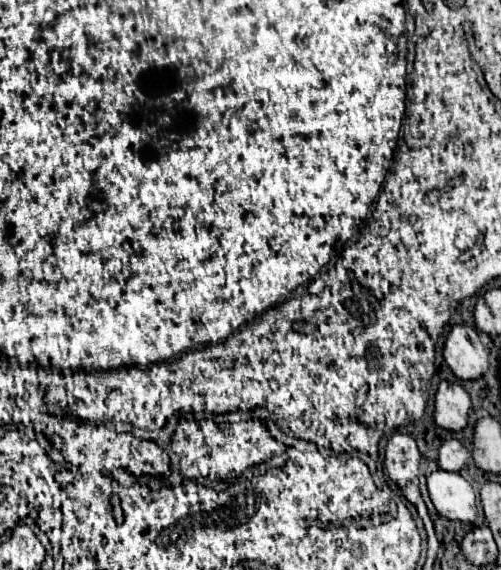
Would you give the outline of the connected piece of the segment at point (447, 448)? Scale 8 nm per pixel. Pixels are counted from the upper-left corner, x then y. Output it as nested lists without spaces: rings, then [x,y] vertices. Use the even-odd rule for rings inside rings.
[[[449,438],[441,444],[439,448],[439,468],[443,470],[449,470],[449,472],[459,472],[465,462],[469,458],[469,452],[465,450],[465,446],[455,440],[455,438]]]

